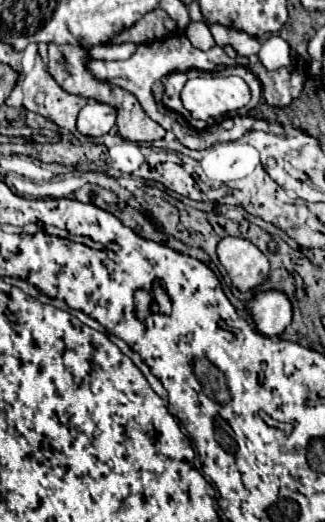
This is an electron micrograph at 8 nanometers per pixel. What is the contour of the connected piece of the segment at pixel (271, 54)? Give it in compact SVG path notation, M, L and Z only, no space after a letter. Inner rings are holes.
M272 34L268 40L264 40L260 44L258 58L268 70L288 66L290 64L290 46L284 38L280 38L278 34Z

